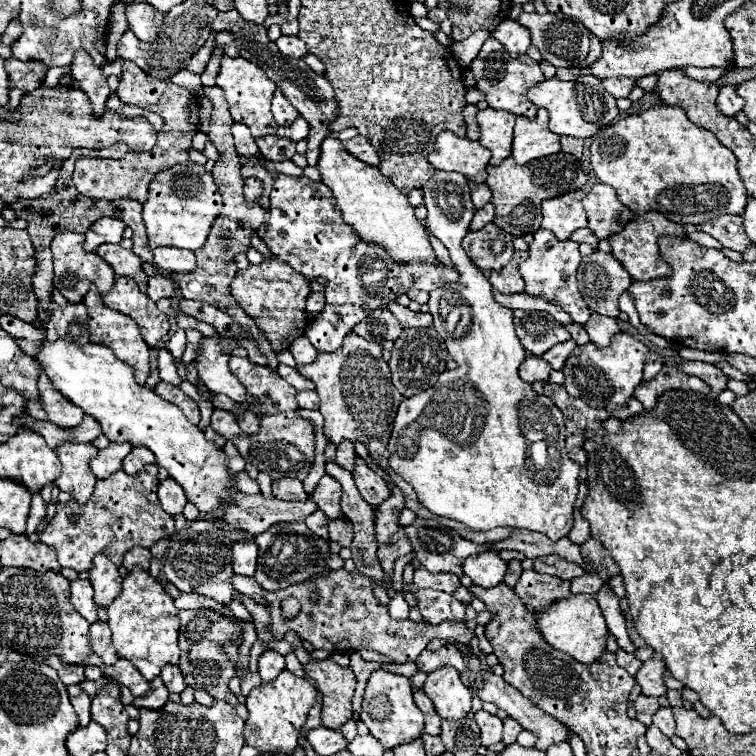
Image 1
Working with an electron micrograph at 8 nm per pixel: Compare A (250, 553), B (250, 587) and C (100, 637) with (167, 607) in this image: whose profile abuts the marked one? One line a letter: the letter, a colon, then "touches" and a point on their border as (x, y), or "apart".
A: apart
B: apart
C: touches (111, 639)

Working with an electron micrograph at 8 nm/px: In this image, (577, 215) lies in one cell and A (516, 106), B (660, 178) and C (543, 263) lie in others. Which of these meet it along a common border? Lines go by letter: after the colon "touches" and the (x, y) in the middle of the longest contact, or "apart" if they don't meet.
A: apart
B: apart
C: touches (554, 234)

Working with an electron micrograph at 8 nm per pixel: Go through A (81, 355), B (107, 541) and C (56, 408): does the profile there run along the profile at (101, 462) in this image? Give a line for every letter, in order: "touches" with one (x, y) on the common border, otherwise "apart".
A: touches (122, 442)
B: touches (109, 475)
C: apart

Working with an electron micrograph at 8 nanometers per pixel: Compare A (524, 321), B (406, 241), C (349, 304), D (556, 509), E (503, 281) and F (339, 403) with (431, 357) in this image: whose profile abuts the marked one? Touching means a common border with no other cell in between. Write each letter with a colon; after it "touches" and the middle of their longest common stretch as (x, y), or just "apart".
A: apart
B: apart
C: apart
D: touches (443, 340)
E: apart
F: touches (393, 383)

